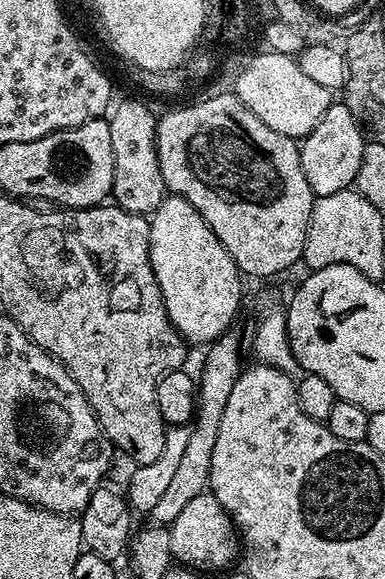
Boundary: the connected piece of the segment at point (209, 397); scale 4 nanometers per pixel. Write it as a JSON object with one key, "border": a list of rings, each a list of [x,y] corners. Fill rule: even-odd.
{"border":[[[230,331],[209,342],[204,350],[205,362],[201,365],[201,377],[197,381],[197,412],[191,420],[191,439],[187,439],[187,447],[183,450],[177,469],[171,478],[171,484],[164,495],[151,507],[147,515],[154,525],[166,527],[179,519],[183,507],[195,499],[195,495],[206,492],[211,475],[211,454],[215,452],[215,439],[219,435],[219,423],[223,420],[223,407],[227,407],[227,398],[231,395],[231,387],[235,387],[237,377],[243,372],[241,365],[241,341]]]}

